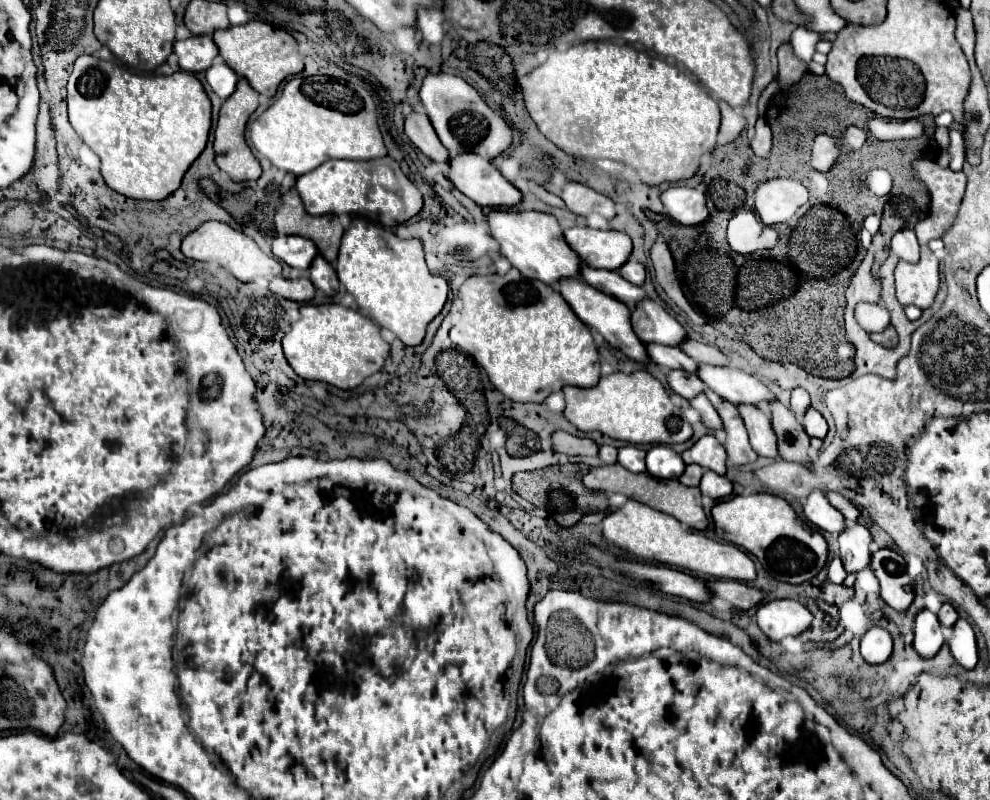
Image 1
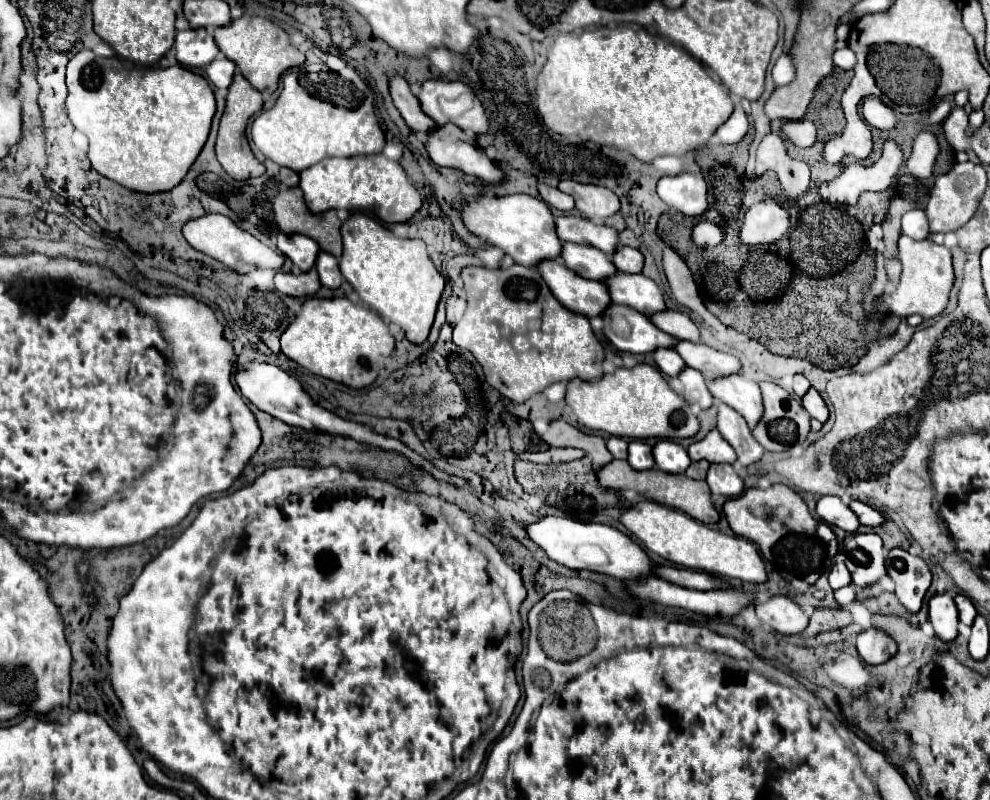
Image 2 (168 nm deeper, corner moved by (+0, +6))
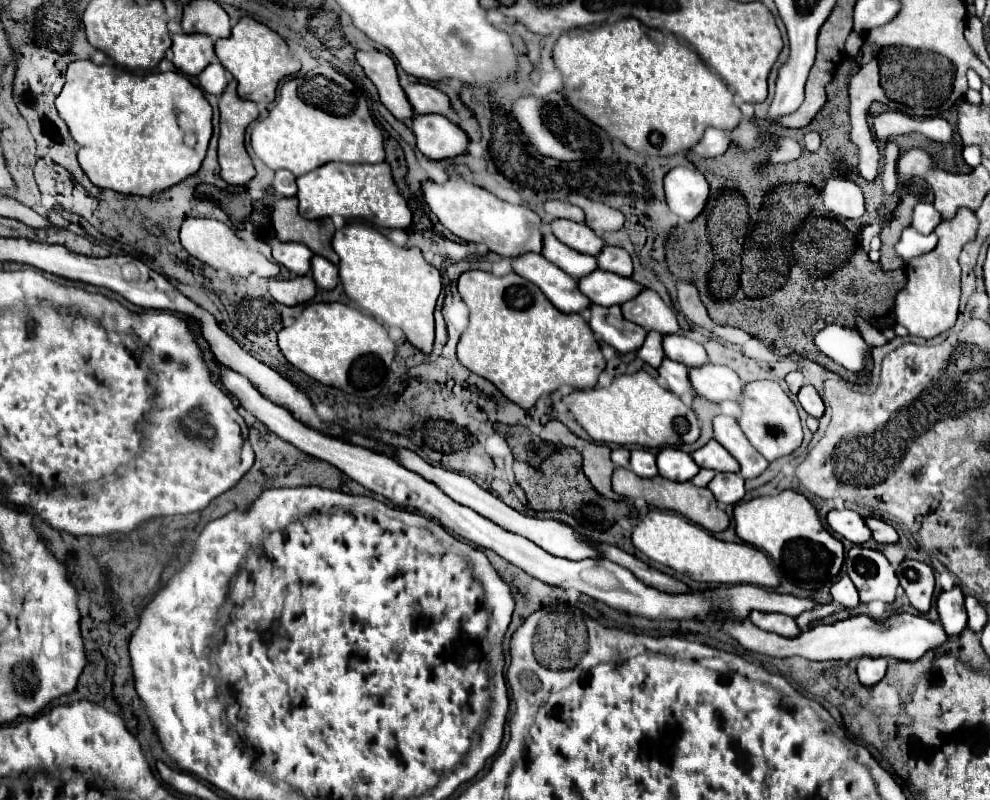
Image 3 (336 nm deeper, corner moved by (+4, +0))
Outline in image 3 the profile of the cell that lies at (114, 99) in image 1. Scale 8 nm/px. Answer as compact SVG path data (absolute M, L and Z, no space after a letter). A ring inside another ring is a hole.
M75 60L67 68L67 80L55 106L59 116L67 122L73 140L79 144L79 164L83 172L95 186L121 194L151 196L195 174L211 138L211 104L181 72L133 74L117 66L97 66L91 60Z

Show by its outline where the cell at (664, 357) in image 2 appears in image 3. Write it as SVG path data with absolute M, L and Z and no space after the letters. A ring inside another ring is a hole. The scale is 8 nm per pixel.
M649 332L645 338L643 348L637 350L637 356L647 362L653 368L659 368L659 364L665 360L665 352L661 348L661 336L657 332Z

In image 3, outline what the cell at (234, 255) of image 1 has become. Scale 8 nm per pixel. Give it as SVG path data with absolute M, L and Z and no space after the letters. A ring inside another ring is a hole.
M187 218L181 226L181 244L183 248L199 258L201 262L209 264L215 270L225 270L231 276L249 276L249 274L257 274L257 276L265 276L265 278L275 278L279 274L279 264L277 262L269 262L261 252L251 250L241 238L235 236L235 232L219 222L219 220L211 220L211 218Z

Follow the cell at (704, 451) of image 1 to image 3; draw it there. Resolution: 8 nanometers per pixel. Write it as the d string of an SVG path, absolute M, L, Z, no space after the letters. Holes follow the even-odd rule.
M709 440L691 456L699 464L699 468L711 468L717 472L739 472L739 464L735 462L735 458L715 440Z

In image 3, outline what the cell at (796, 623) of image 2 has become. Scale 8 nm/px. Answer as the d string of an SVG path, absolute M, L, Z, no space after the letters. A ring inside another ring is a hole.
M751 612L749 620L745 622L725 622L721 624L723 630L727 630L741 646L769 654L769 656L803 656L807 660L853 660L859 656L891 656L897 660L917 660L927 650L943 644L947 640L947 634L943 632L941 624L933 624L923 616L917 614L893 614L887 620L873 620L869 616L851 616L847 620L835 622L835 624L819 624L813 626L807 632L801 632L795 618L783 616L783 614L763 614L763 612ZM751 622L757 626L753 626ZM763 630L767 632L763 632ZM775 632L775 634L769 634ZM779 634L779 636L777 636ZM787 636L787 638L783 638ZM797 636L797 638L795 638Z

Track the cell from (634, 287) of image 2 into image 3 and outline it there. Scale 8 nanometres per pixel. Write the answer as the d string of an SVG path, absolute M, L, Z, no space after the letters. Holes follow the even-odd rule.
M595 270L591 272L591 276L585 276L577 284L579 284L579 290L593 304L599 304L599 306L625 304L645 290L645 286L635 282L633 278L619 276L605 270Z

